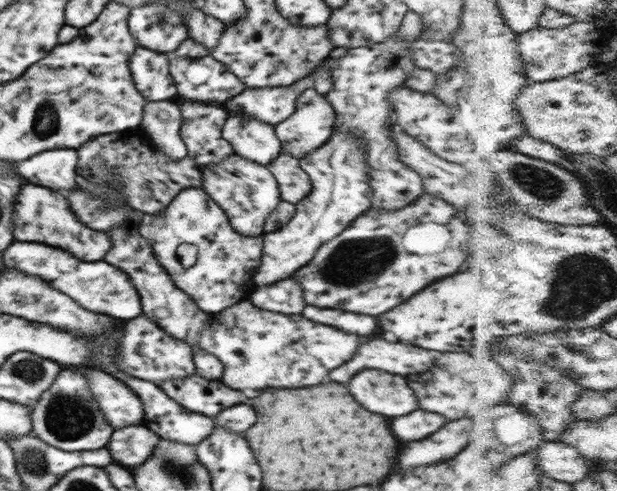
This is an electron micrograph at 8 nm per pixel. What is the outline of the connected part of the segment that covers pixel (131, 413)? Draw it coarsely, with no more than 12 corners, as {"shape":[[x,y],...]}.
{"shape":[[81,367],[114,428],[144,424],[141,399],[117,377]]}

